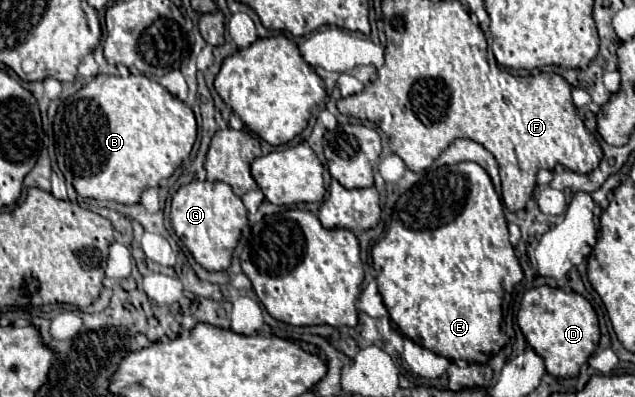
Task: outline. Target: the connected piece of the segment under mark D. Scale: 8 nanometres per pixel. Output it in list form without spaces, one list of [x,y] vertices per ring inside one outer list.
[[[547,285],[529,289],[521,299],[517,323],[533,351],[543,357],[545,369],[553,377],[575,377],[581,365],[587,363],[587,359],[599,345],[597,315],[589,301],[575,291],[567,293],[563,289],[553,289]]]

